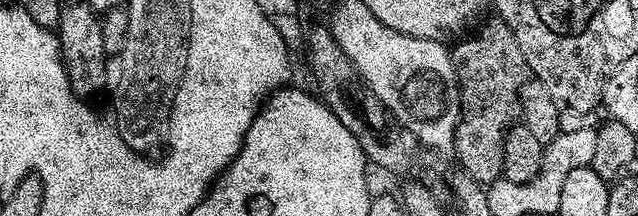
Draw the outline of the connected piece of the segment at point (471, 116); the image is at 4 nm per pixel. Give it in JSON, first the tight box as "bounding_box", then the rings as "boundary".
{"bounding_box":[453,16,529,184],"boundary":[[[497,16],[492,17],[492,22],[486,22],[453,50],[459,71],[459,123],[453,154],[463,165],[460,166],[462,173],[480,184],[498,181],[503,174],[503,139],[508,129],[516,125],[520,113],[519,93],[529,77],[527,61],[511,29]]]}

